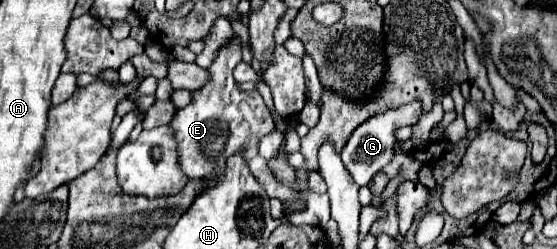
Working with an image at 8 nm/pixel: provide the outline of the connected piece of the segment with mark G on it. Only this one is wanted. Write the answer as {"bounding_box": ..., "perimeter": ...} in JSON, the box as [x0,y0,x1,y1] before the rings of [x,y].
{"bounding_box":[341,100,421,186],"perimeter":[[[413,100],[411,104],[405,104],[405,106],[399,106],[399,108],[393,108],[393,110],[387,110],[383,114],[377,114],[373,118],[369,118],[367,122],[363,122],[349,138],[349,142],[345,144],[343,148],[343,154],[341,154],[341,160],[345,164],[345,168],[349,170],[351,178],[355,180],[357,186],[367,186],[371,182],[371,178],[381,170],[385,168],[391,158],[393,158],[393,146],[395,146],[395,136],[393,132],[399,128],[399,126],[413,126],[419,116],[421,116],[421,102],[419,100]]]}

